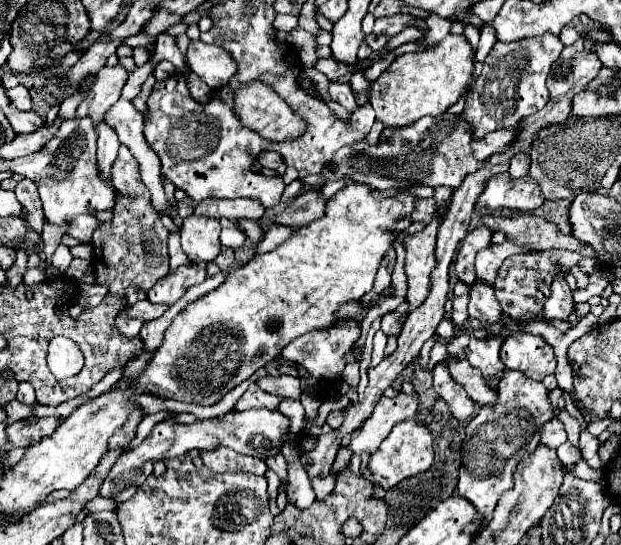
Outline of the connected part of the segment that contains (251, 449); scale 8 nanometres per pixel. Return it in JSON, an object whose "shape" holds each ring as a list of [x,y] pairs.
{"shape":[[[249,409],[249,411],[231,411],[227,415],[215,417],[215,419],[205,419],[197,421],[191,425],[183,425],[175,419],[167,419],[163,423],[157,423],[149,437],[125,451],[113,469],[109,471],[103,487],[101,487],[101,497],[111,497],[117,503],[123,503],[131,499],[131,495],[137,491],[137,487],[153,473],[153,463],[159,459],[171,459],[189,453],[191,449],[199,451],[215,451],[217,447],[231,447],[233,451],[241,455],[251,455],[257,459],[267,459],[269,455],[277,455],[281,451],[281,437],[289,431],[289,419],[281,415],[279,411],[269,411],[269,409]]]}

